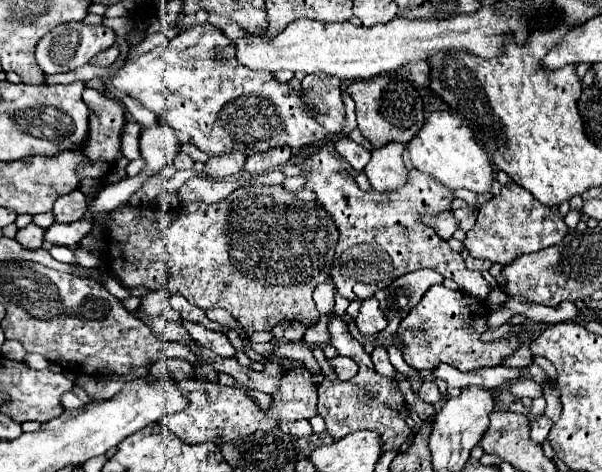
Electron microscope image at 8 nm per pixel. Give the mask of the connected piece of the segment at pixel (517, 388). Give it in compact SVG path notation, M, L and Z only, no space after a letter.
M523 378L516 380L516 382L510 382L508 392L520 398L534 399L543 395L543 387L532 379Z

